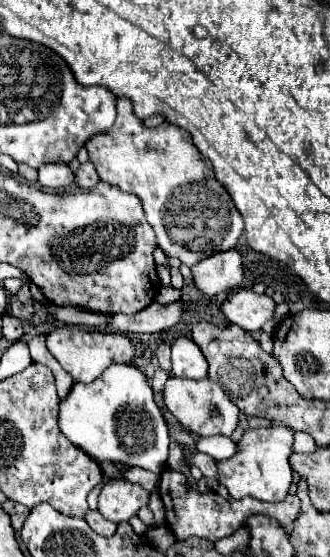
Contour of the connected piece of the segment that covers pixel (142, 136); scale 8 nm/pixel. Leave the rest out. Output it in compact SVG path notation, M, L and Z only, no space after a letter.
M118 98L116 108L118 108L118 118L110 128L110 132L98 132L86 142L90 162L96 166L100 180L110 182L122 188L124 192L132 192L142 200L146 220L154 228L158 248L162 248L166 256L178 258L182 264L192 268L194 264L198 264L198 260L204 260L206 256L232 250L240 234L244 232L244 220L238 208L234 208L234 200L230 200L226 188L218 184L214 170L210 168L210 160L206 160L206 156L202 156L202 152L198 152L198 148L190 144L190 134L166 122L156 128L146 128L144 122L134 116L130 100Z

